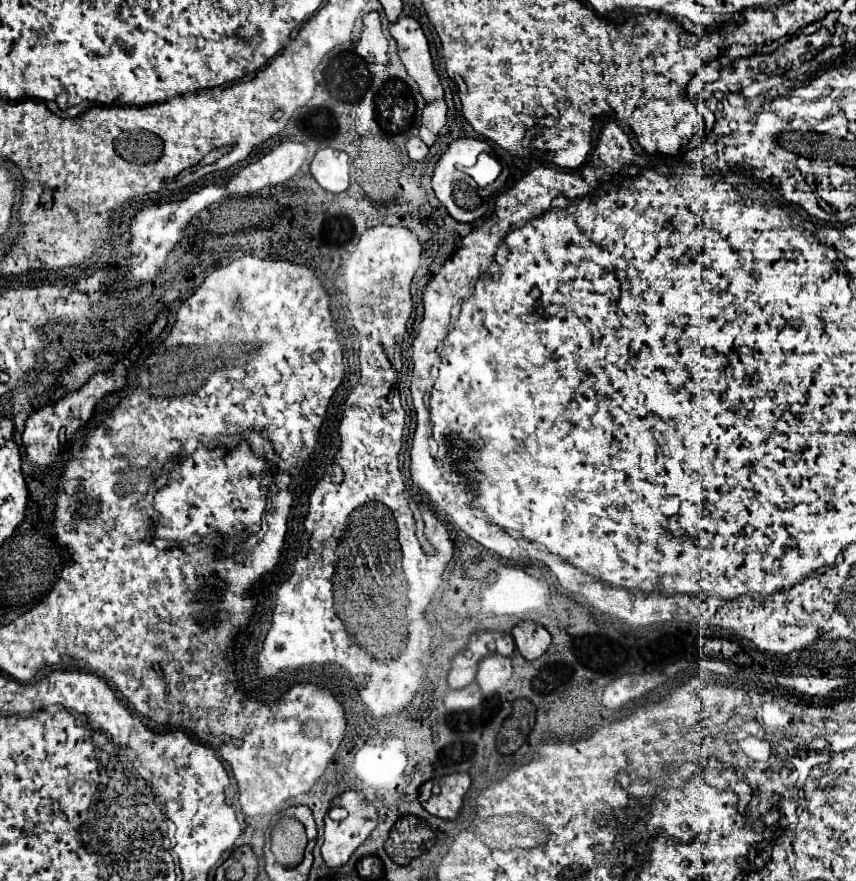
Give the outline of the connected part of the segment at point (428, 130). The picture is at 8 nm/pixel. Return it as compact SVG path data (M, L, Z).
M433 100L433 102L425 104L423 114L421 114L419 134L421 134L421 140L427 146L433 146L433 142L437 138L437 132L445 126L445 120L447 120L447 104L445 104L445 100Z

